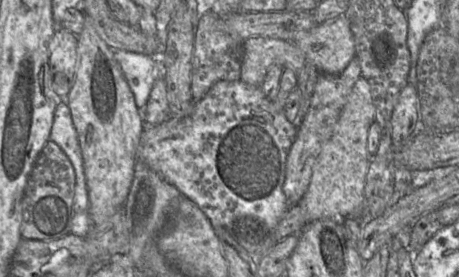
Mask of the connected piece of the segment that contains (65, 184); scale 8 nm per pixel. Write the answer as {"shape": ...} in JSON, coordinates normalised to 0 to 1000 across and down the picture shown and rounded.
{"shape":[[[105,505],[61,635],[46,729],[44,848],[52,863],[109,870],[153,845],[163,708],[163,621],[137,542]]]}

